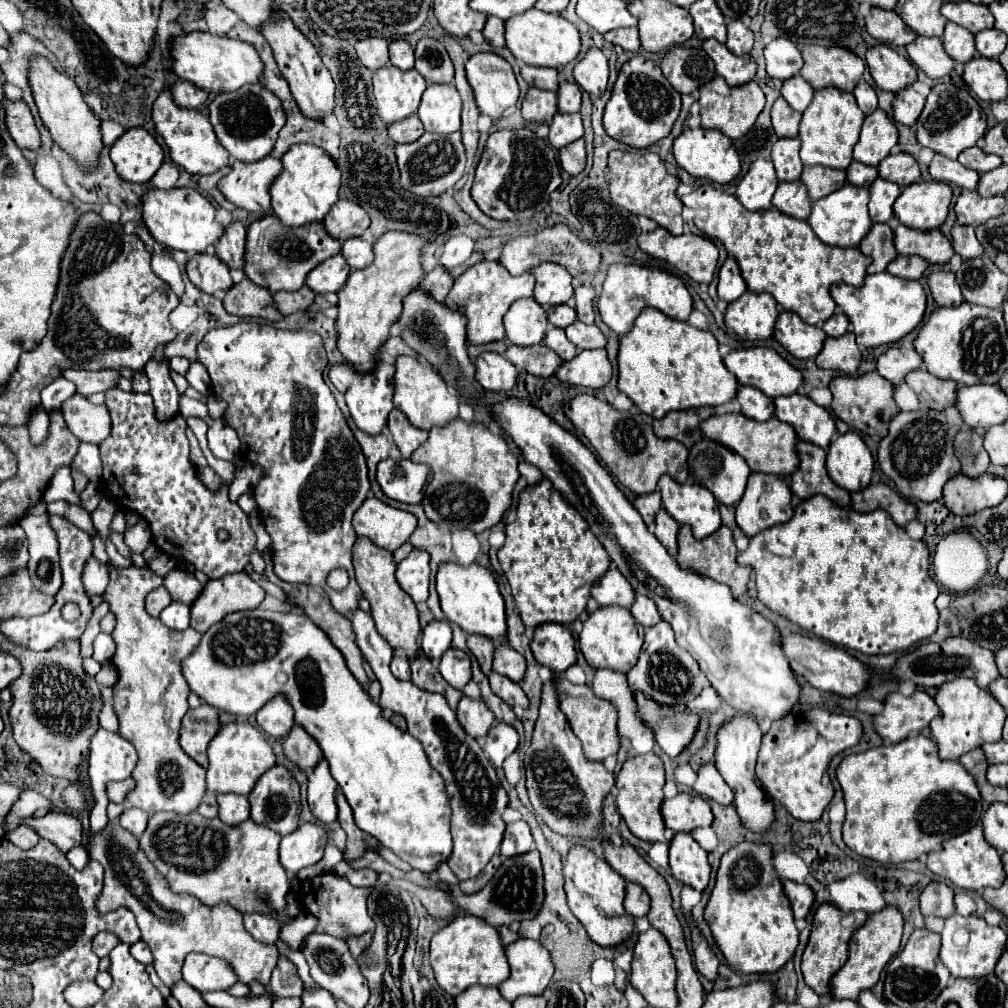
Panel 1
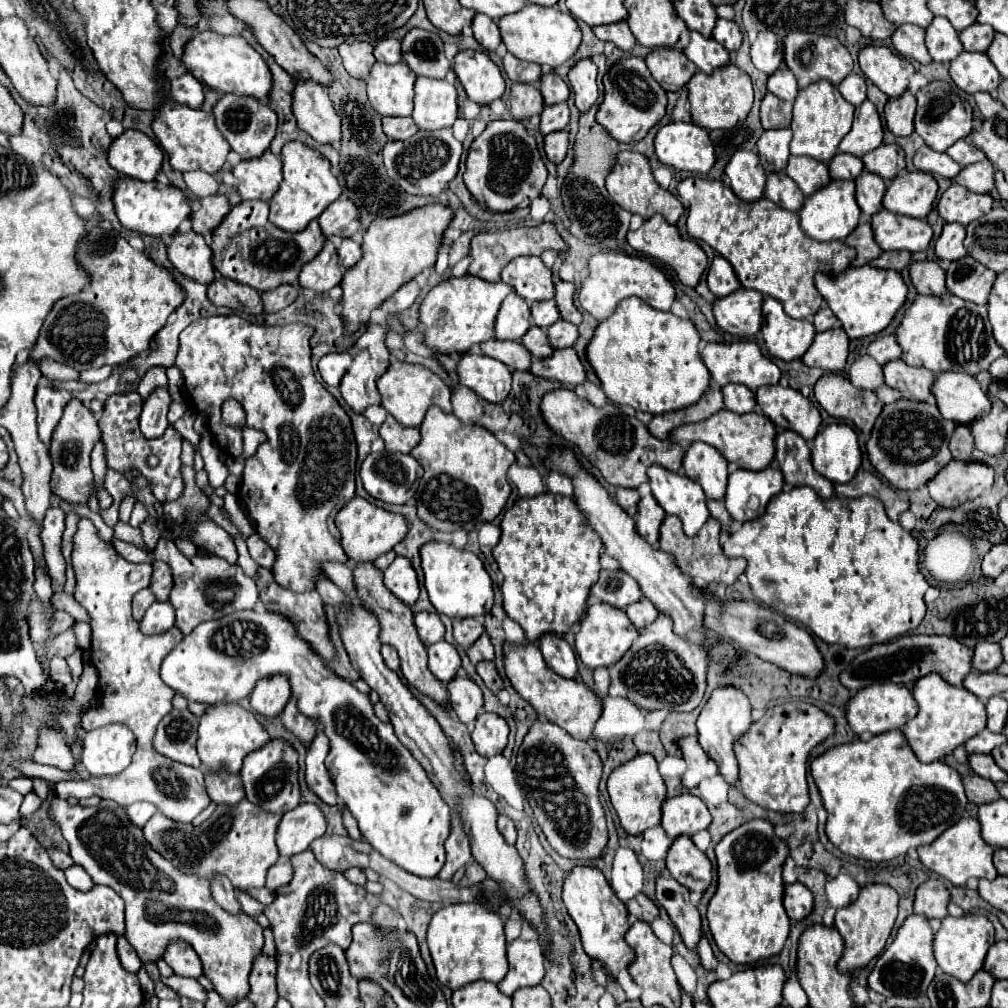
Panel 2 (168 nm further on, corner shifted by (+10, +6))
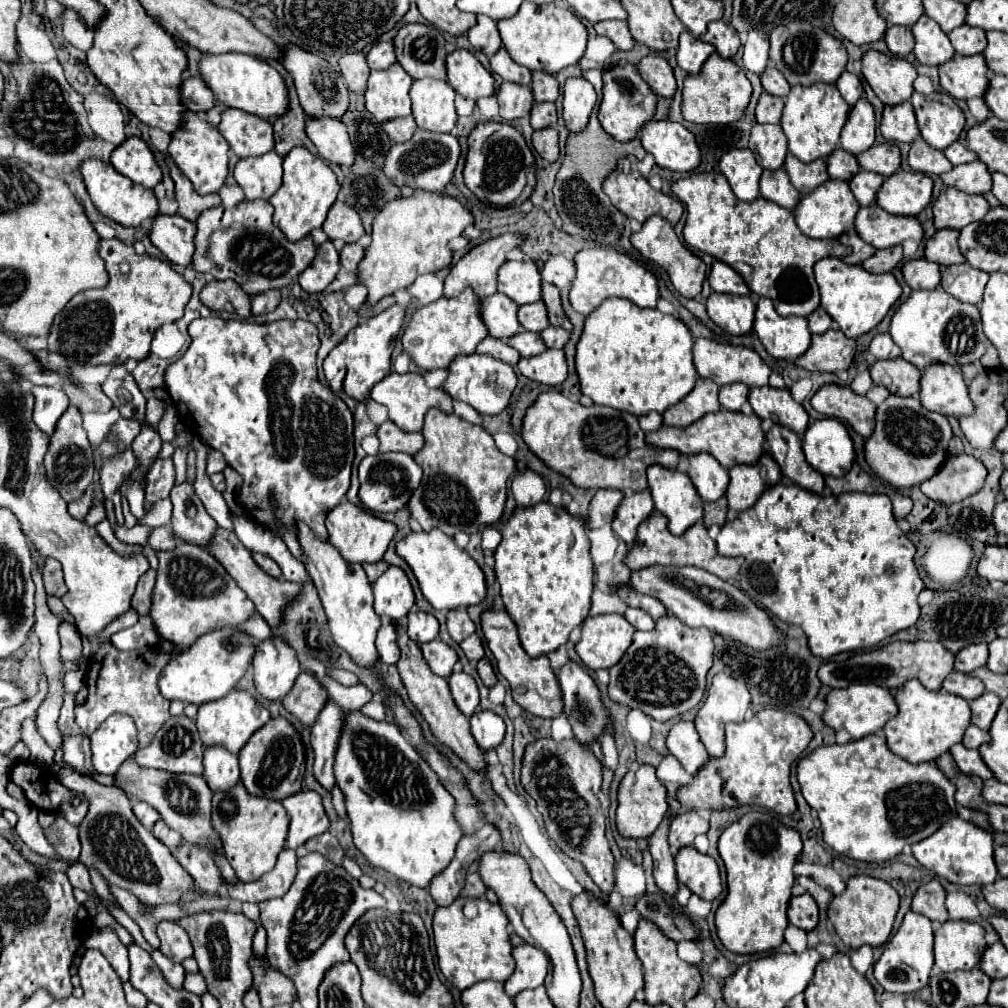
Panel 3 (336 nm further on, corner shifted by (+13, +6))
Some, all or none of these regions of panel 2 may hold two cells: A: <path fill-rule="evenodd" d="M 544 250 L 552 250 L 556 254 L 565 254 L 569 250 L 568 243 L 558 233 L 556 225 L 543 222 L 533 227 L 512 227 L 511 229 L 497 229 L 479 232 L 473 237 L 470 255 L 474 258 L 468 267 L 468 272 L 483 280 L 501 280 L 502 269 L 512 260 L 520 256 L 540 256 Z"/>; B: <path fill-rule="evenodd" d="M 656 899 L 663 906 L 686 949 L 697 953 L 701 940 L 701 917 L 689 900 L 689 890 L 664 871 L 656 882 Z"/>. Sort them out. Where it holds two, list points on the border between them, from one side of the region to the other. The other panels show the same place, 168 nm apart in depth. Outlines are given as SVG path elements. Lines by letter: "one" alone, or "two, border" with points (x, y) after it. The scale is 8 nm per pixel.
A: one
B: one

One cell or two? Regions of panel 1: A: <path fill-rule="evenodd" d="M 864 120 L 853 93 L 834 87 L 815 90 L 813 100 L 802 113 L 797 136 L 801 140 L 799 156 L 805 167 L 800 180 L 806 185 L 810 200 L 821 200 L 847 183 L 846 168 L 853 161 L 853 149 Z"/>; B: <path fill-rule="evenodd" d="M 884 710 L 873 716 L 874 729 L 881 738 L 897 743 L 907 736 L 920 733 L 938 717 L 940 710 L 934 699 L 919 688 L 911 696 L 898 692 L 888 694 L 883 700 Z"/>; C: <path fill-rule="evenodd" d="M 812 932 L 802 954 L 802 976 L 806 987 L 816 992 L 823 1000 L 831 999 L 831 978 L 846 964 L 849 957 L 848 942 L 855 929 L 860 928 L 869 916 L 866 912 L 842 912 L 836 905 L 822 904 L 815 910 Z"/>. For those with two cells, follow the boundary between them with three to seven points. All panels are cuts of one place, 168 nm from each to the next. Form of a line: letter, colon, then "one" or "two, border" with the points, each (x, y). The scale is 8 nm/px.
A: two, border (805, 167), (818, 164), (845, 171)
B: one
C: one

